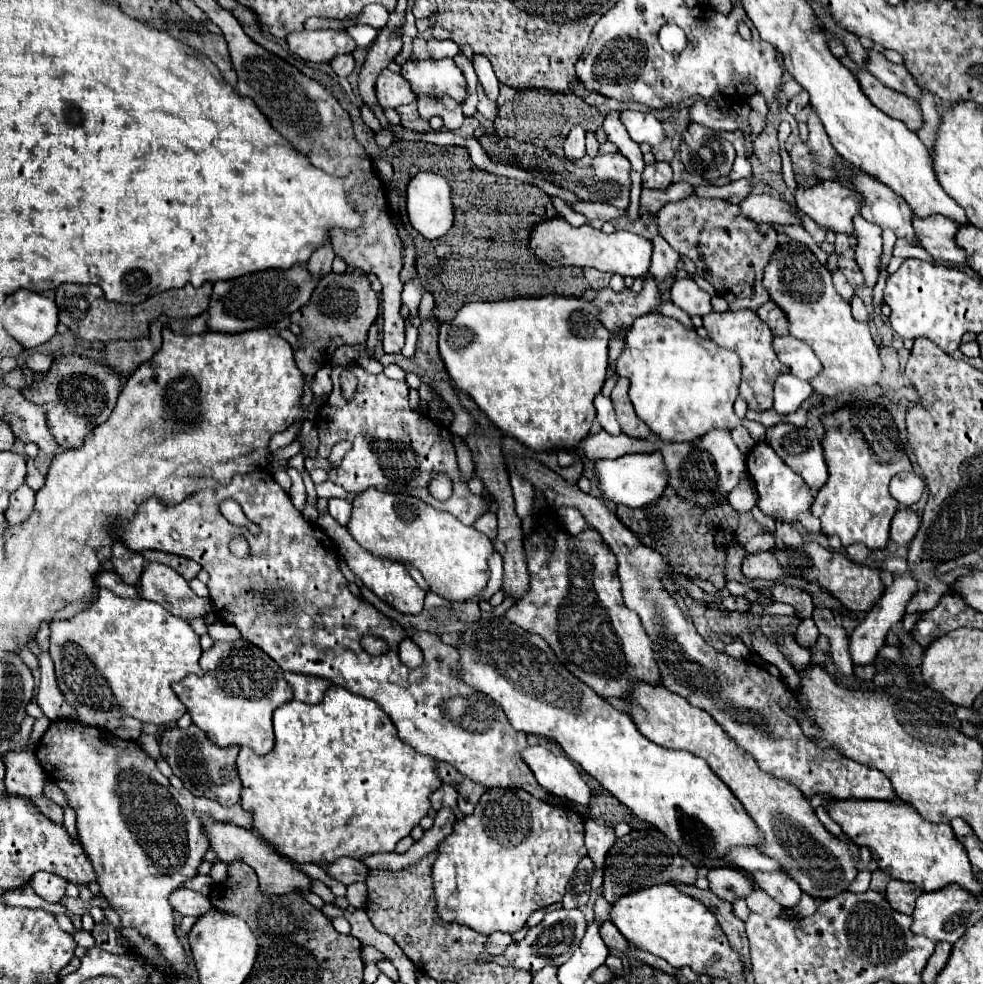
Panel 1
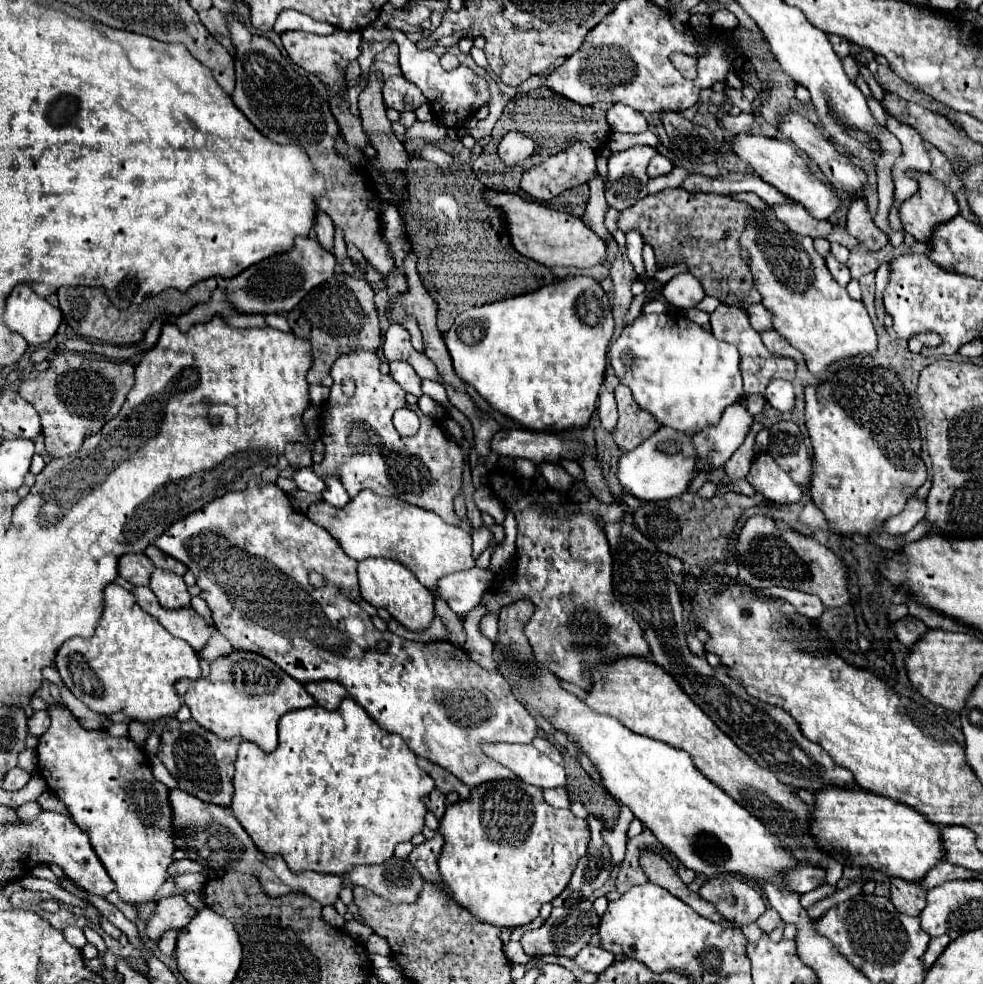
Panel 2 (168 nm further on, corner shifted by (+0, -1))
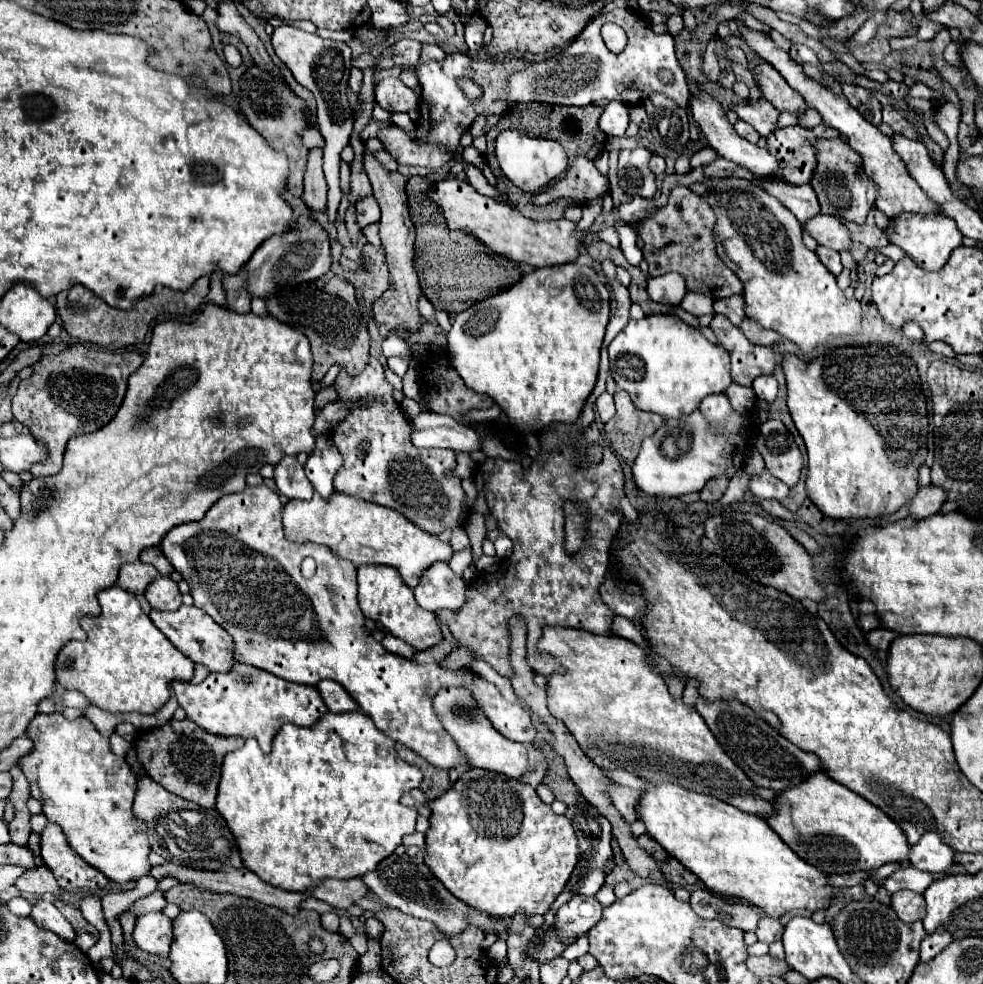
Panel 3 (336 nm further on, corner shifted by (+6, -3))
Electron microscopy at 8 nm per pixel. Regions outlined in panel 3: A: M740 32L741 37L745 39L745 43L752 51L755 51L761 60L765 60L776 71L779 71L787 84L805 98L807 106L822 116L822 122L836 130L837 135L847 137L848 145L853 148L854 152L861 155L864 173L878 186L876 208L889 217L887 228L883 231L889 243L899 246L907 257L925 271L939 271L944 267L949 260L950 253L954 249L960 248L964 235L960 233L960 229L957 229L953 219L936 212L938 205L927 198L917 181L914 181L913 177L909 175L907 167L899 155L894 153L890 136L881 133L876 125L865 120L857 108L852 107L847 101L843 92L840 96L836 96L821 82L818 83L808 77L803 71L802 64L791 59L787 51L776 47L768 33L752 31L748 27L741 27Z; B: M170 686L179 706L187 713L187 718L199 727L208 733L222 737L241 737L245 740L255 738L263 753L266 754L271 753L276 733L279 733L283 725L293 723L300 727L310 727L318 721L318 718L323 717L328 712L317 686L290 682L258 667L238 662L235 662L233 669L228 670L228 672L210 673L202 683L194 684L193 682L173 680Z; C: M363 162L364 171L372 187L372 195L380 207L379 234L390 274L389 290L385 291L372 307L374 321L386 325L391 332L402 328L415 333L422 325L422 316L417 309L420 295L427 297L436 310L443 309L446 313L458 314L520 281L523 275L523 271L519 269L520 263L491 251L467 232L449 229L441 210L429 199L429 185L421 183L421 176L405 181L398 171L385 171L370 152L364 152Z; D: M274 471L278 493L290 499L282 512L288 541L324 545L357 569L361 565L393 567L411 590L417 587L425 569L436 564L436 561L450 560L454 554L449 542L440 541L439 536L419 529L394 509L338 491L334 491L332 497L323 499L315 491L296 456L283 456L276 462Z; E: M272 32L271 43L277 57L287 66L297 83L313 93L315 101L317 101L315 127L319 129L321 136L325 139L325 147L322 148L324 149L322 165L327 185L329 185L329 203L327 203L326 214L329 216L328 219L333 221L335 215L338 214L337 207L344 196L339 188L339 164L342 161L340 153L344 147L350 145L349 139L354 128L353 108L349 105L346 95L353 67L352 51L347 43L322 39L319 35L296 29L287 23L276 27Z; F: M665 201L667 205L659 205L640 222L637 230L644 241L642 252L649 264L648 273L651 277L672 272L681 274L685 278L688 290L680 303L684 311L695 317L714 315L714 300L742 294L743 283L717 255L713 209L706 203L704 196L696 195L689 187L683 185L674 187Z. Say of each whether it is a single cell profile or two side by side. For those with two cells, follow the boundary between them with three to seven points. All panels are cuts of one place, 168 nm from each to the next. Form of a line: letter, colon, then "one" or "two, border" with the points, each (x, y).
A: two, border (935, 212), (927, 214), (901, 212), (889, 218)
B: one
C: two, border (406, 181), (404, 185), (406, 204), (409, 218), (414, 227), (413, 267), (422, 294)
D: two, border (315, 491), (306, 500), (290, 500)
E: one
F: two, border (688, 292), (699, 292), (714, 299)

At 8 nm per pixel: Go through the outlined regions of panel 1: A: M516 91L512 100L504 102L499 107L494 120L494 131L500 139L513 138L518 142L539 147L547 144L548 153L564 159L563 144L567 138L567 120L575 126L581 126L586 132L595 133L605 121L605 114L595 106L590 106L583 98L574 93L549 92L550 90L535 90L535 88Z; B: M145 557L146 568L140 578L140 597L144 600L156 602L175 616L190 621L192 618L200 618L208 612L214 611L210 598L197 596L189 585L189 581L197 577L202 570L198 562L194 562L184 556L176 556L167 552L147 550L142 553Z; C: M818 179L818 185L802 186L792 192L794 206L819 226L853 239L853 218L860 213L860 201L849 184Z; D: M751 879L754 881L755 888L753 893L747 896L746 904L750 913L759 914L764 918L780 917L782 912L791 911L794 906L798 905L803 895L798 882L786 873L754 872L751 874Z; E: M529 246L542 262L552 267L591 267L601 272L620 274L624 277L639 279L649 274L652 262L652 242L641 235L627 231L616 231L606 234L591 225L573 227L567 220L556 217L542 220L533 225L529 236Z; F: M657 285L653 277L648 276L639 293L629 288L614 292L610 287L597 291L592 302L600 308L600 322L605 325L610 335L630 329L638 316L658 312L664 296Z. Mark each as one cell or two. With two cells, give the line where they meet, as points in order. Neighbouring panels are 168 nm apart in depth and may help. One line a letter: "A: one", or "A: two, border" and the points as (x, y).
A: one
B: two, border (147, 562), (159, 561), (170, 565), (188, 581)
C: one
D: two, border (755, 887), (758, 886), (762, 889), (785, 910)
E: one
F: one

